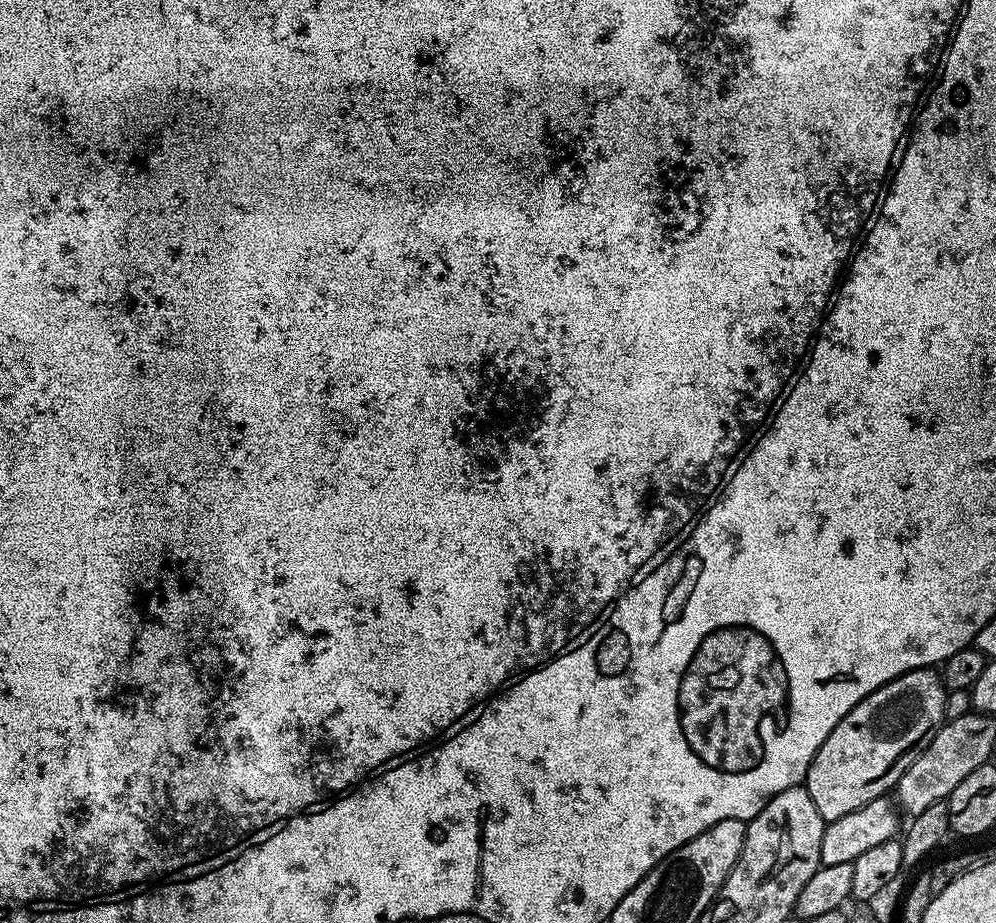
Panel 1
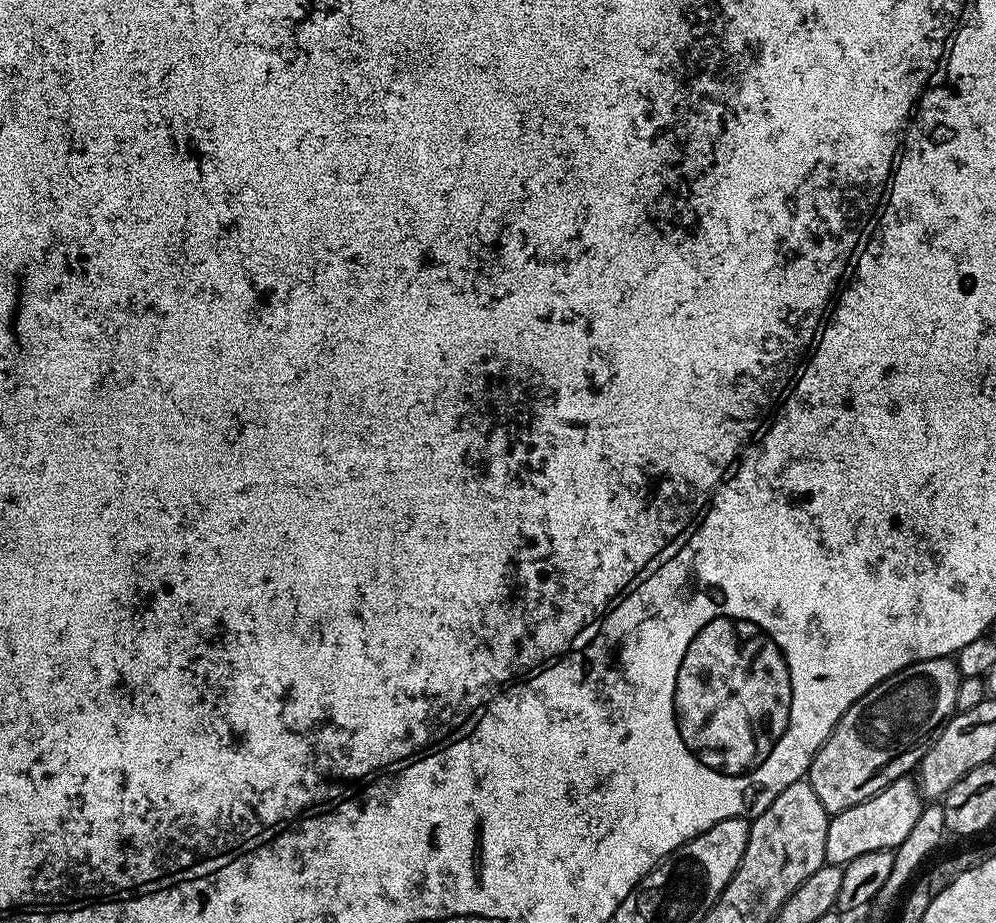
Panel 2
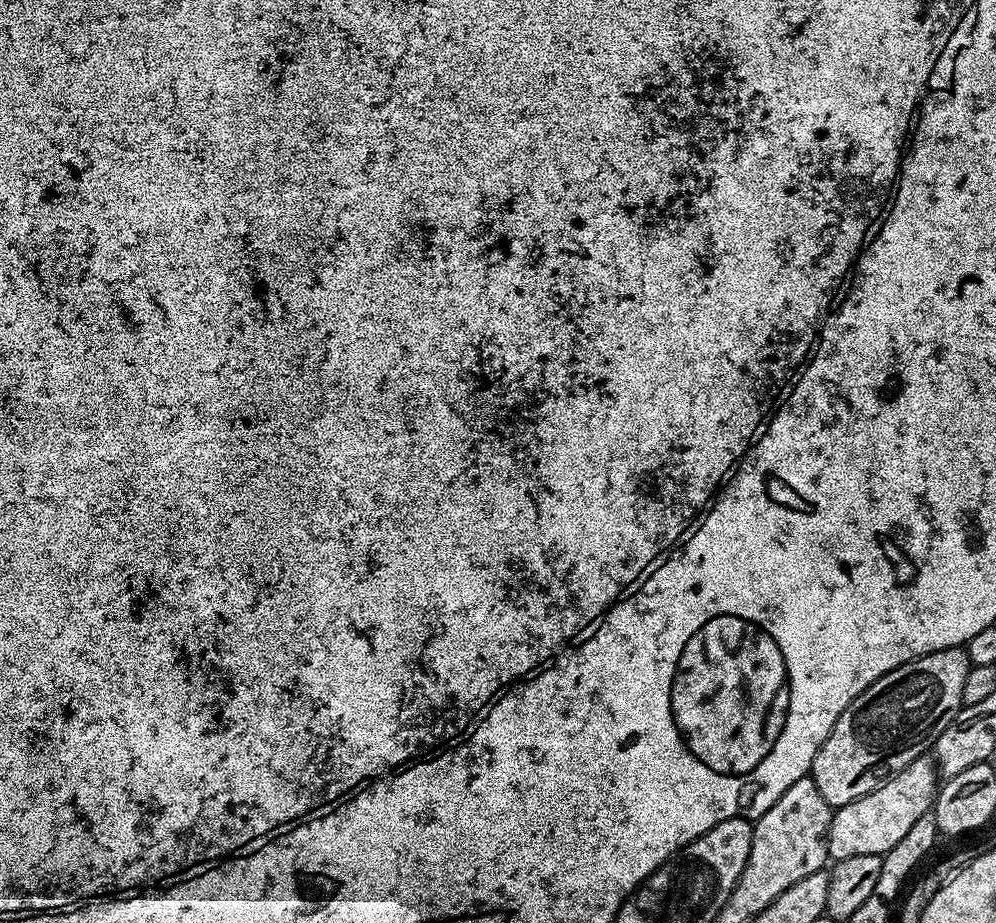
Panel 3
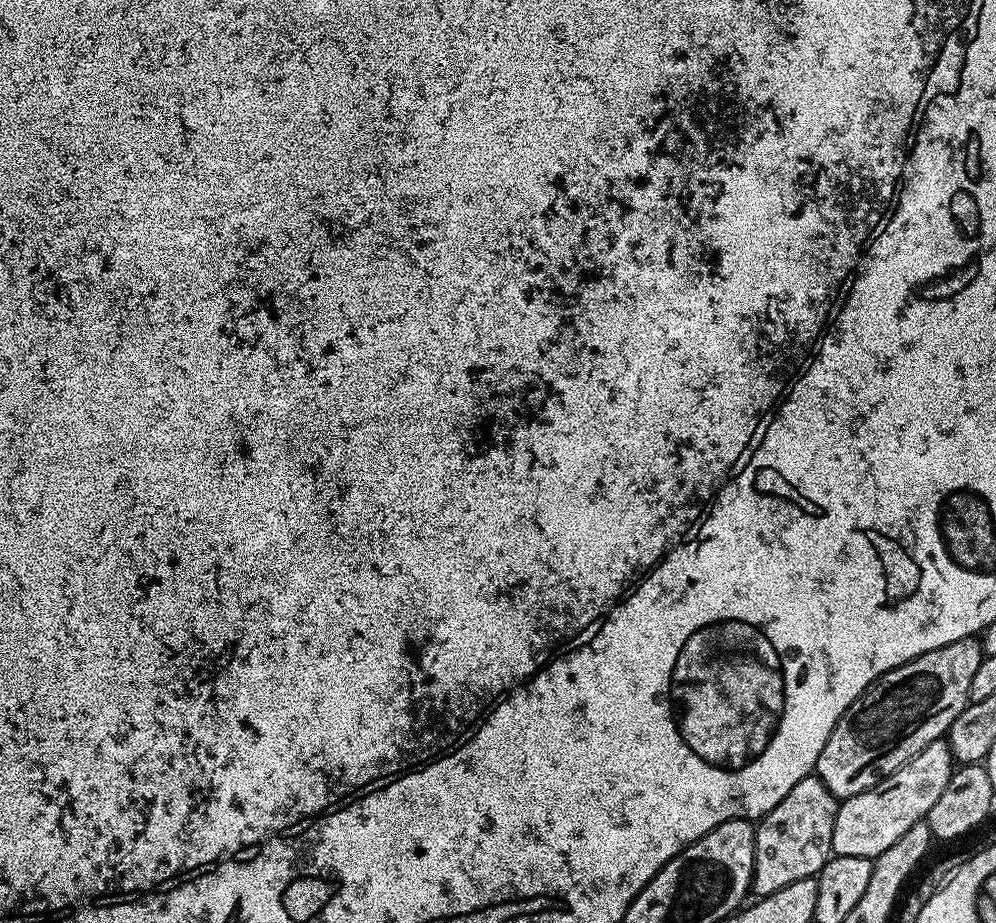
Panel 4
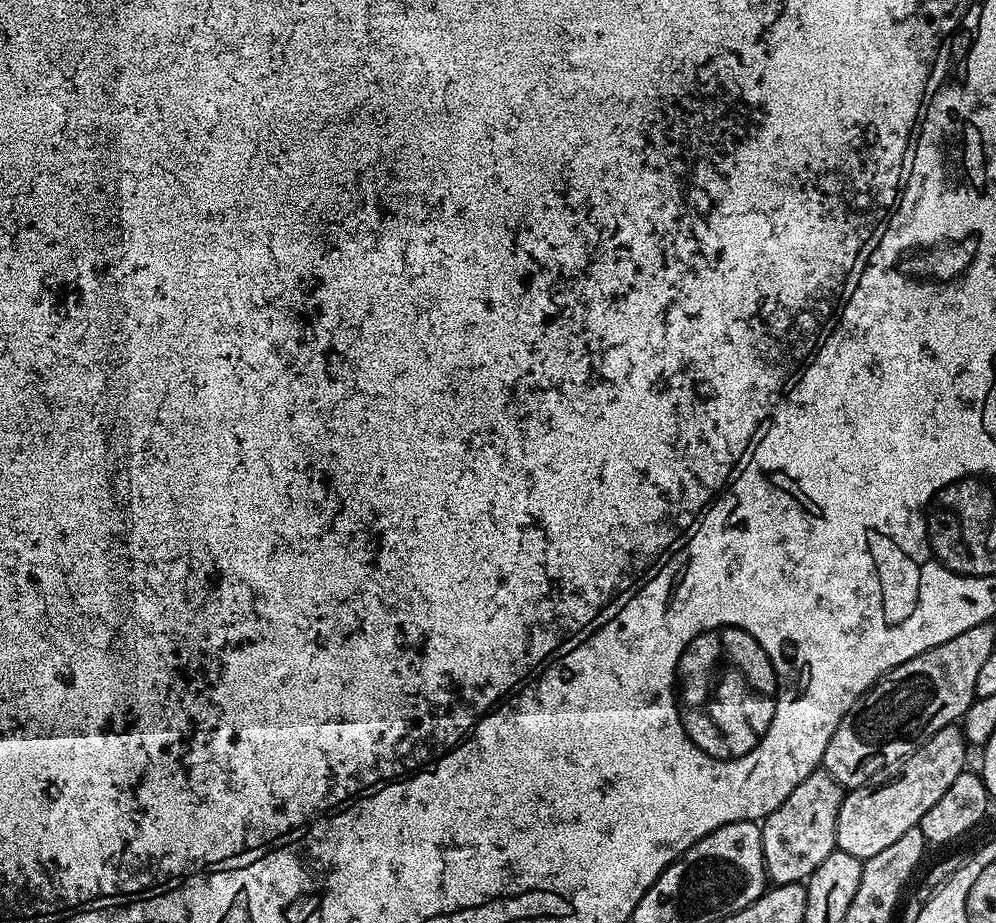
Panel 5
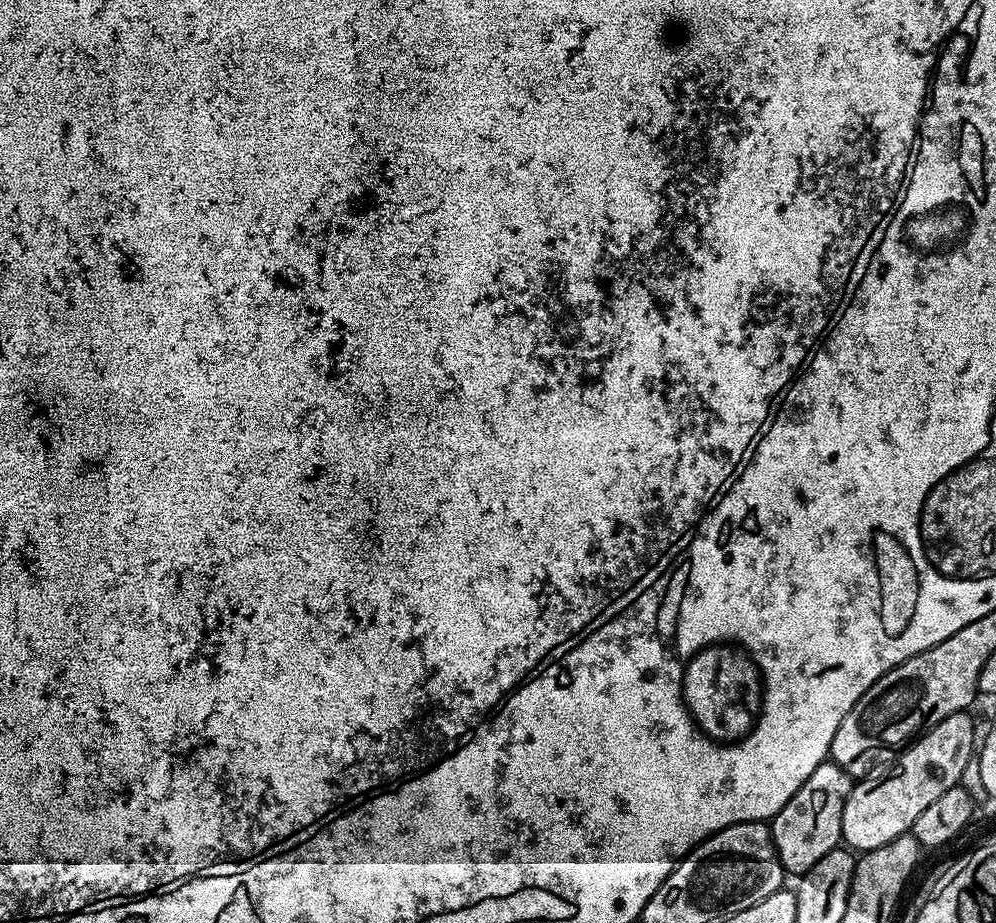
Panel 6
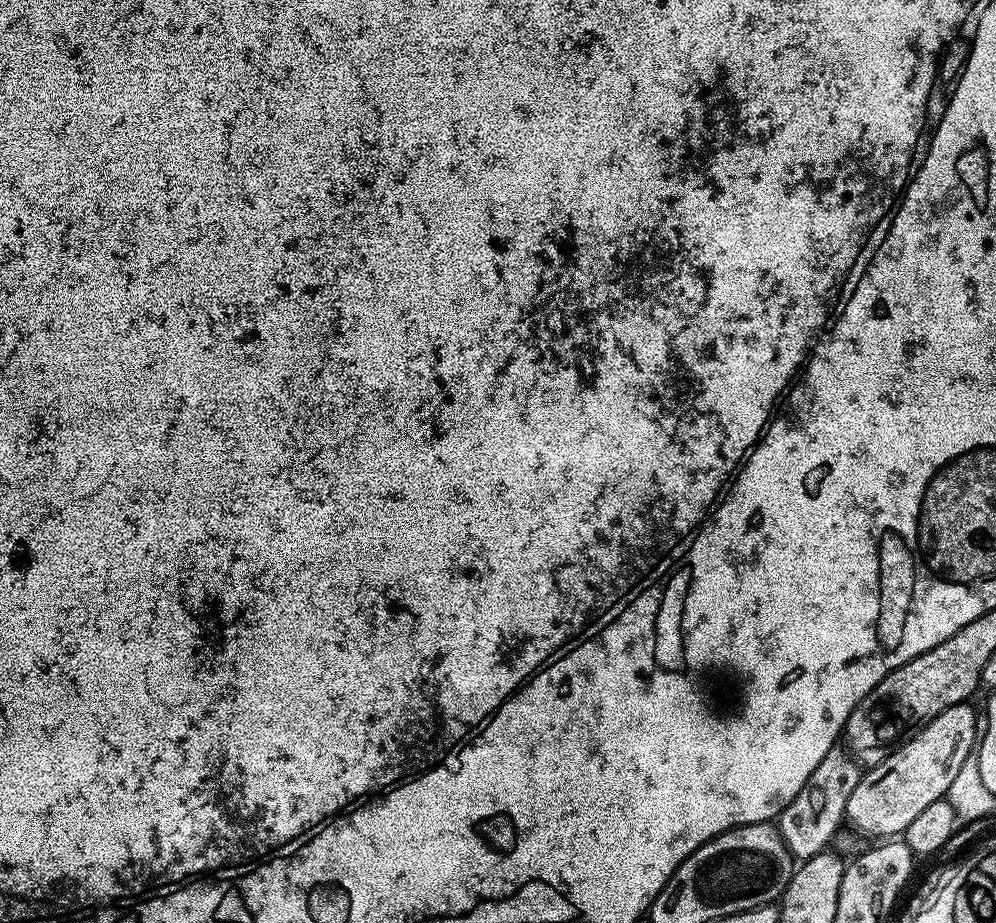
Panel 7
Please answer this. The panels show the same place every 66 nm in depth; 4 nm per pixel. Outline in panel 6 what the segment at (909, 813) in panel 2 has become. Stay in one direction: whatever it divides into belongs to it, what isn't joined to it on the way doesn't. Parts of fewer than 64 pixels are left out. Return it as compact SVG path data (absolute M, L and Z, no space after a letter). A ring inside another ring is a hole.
M967 711L950 714L950 718L942 718L938 726L913 740L898 757L900 768L889 767L885 776L877 775L853 783L852 792L842 810L840 831L843 843L849 849L863 854L911 833L914 818L918 818L926 806L942 798L946 790L961 783L966 764L973 758L978 744L976 724L968 715Z

